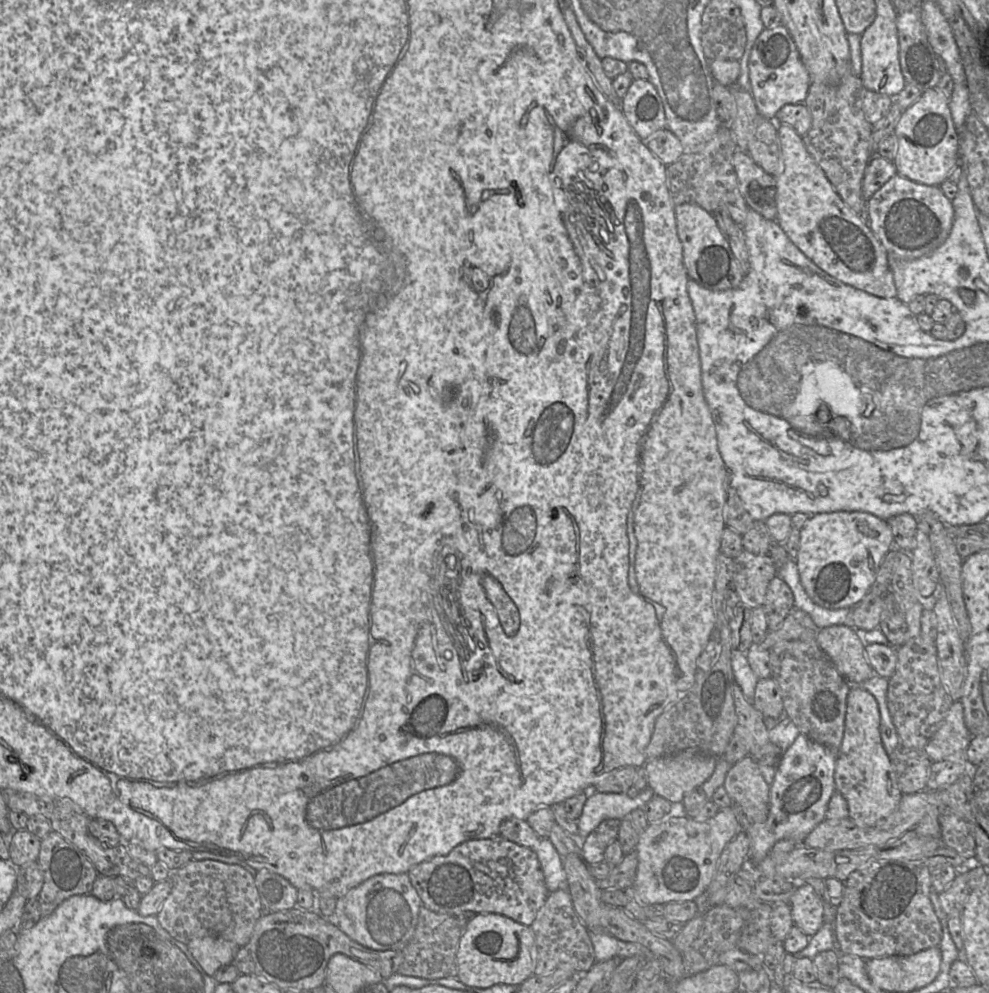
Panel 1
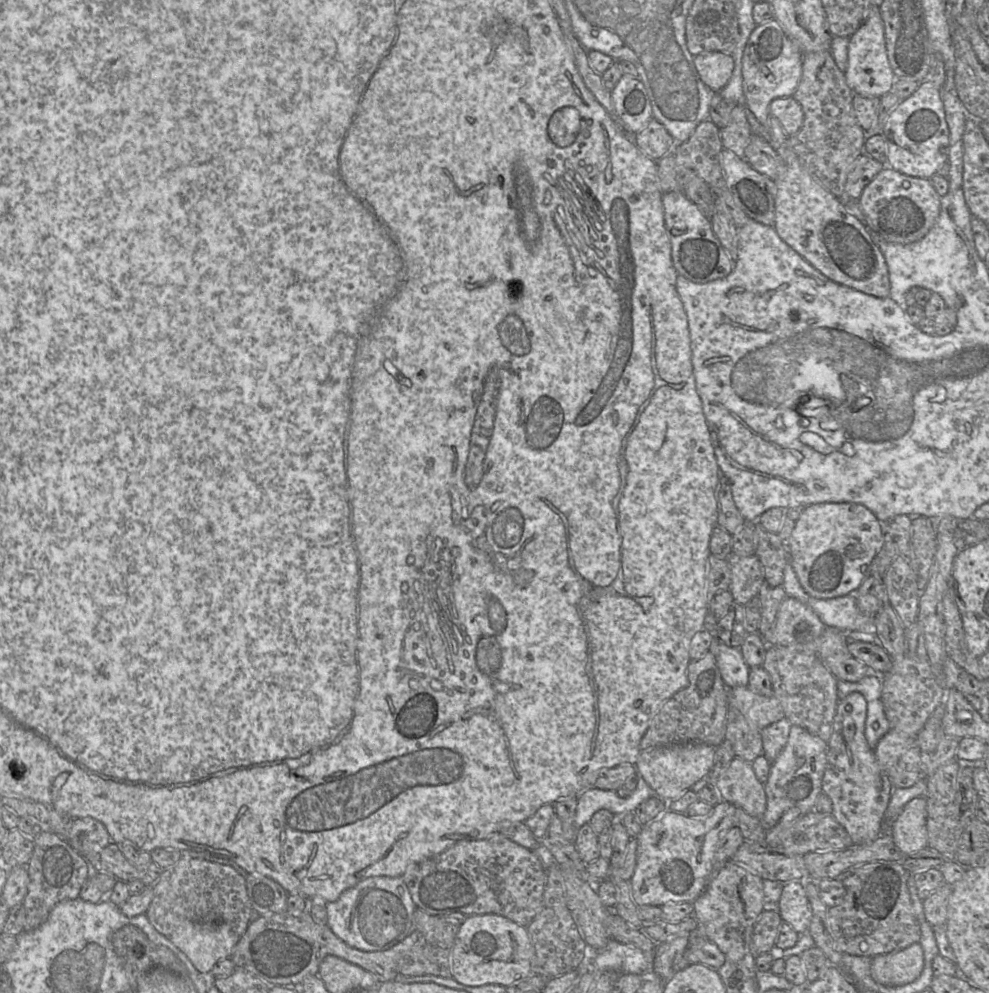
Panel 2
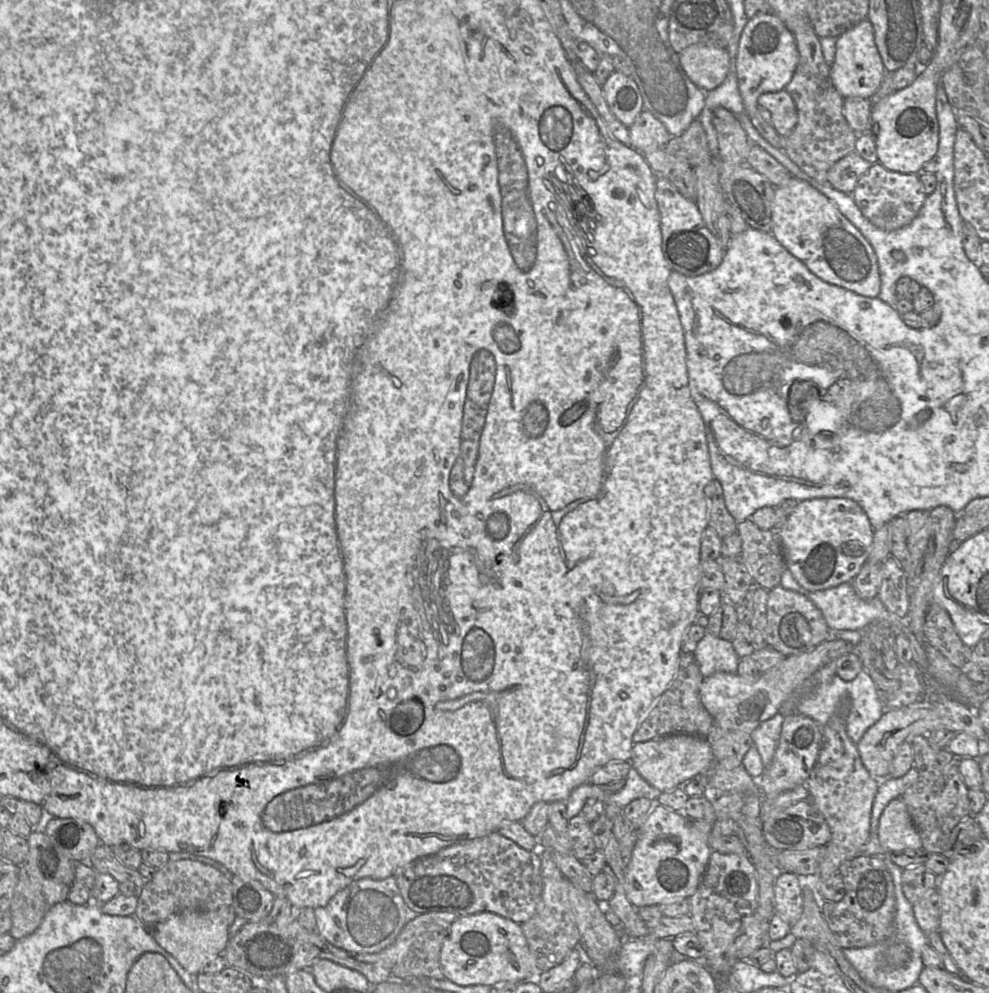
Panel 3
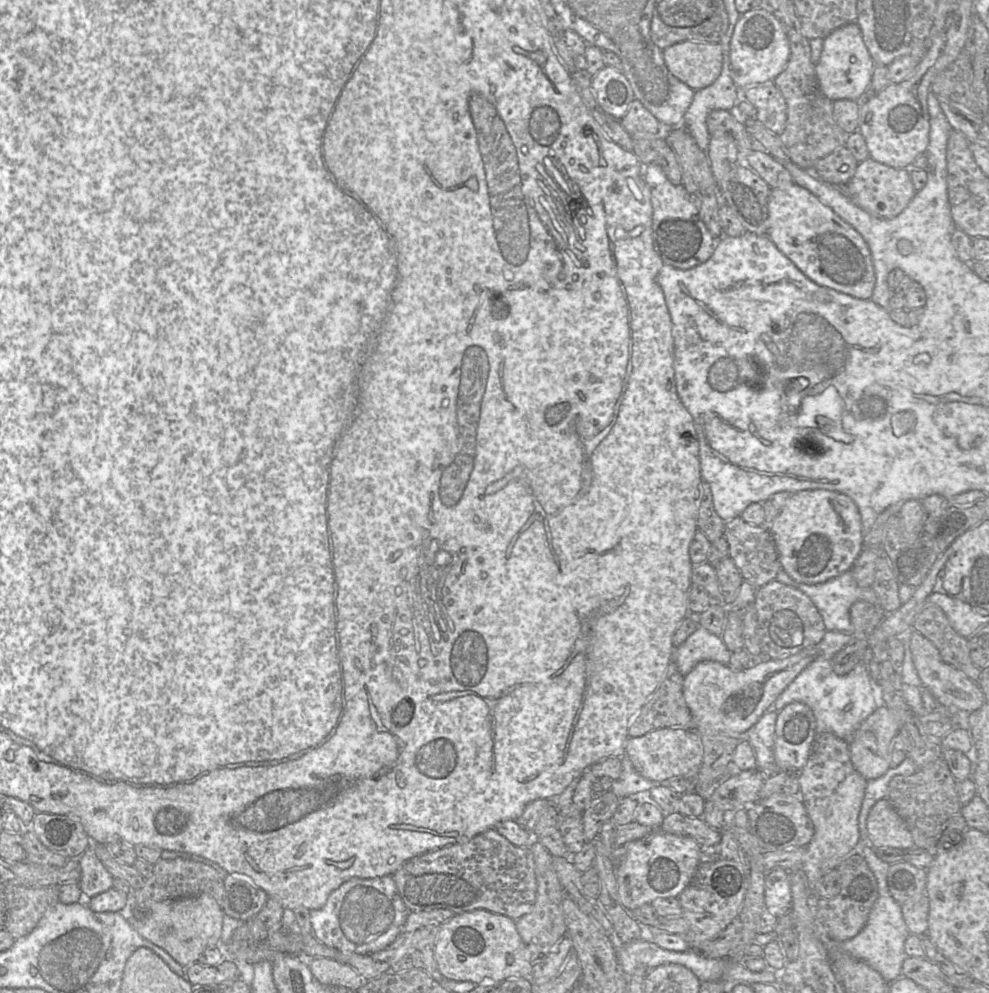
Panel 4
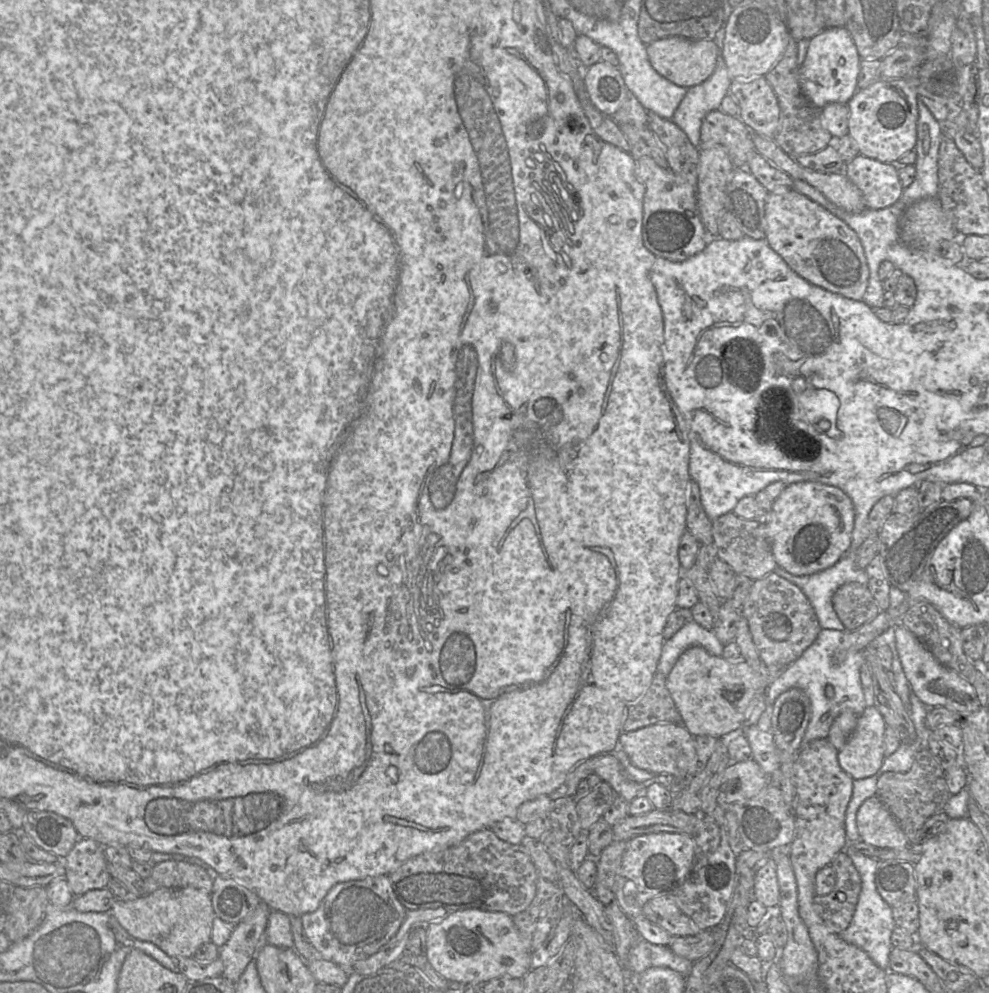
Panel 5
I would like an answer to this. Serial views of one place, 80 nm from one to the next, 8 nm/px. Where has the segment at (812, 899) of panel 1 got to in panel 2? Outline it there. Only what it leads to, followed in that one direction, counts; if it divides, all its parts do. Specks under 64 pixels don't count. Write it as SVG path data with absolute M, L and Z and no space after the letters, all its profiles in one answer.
M800 881L783 883L780 899L776 905L784 923L799 934L806 934L811 923L812 910Z

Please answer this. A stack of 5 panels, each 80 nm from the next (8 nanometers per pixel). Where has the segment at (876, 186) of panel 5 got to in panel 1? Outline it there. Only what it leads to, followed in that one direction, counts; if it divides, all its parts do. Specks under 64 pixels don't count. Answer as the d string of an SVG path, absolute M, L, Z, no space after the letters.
M898 174L890 178L867 200L866 212L867 223L885 248L887 256L893 256L902 261L915 260L934 252L948 238L954 220L952 201L938 186L923 185Z

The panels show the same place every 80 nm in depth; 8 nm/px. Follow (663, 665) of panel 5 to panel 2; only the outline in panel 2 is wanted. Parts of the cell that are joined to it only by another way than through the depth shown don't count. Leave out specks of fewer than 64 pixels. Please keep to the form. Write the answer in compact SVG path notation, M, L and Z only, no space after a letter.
M715 637L709 652L714 655L721 677L728 688L748 687L750 667L738 648L727 646Z

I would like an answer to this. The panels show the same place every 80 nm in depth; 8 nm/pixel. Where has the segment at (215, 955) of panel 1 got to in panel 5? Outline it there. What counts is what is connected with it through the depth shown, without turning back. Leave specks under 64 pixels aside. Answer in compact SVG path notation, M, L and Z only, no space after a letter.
M159 888L148 895L129 900L115 900L109 911L134 938L150 942L172 958L193 958L205 943L211 942L216 918L210 891L195 888Z

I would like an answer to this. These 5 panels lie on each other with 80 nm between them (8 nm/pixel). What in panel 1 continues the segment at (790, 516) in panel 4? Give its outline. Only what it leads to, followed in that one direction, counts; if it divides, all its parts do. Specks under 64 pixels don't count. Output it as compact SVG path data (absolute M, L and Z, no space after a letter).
M838 511L809 515L800 529L799 551L795 558L801 584L809 597L824 608L853 608L875 583L879 566L893 547L893 535L887 522L870 513Z

